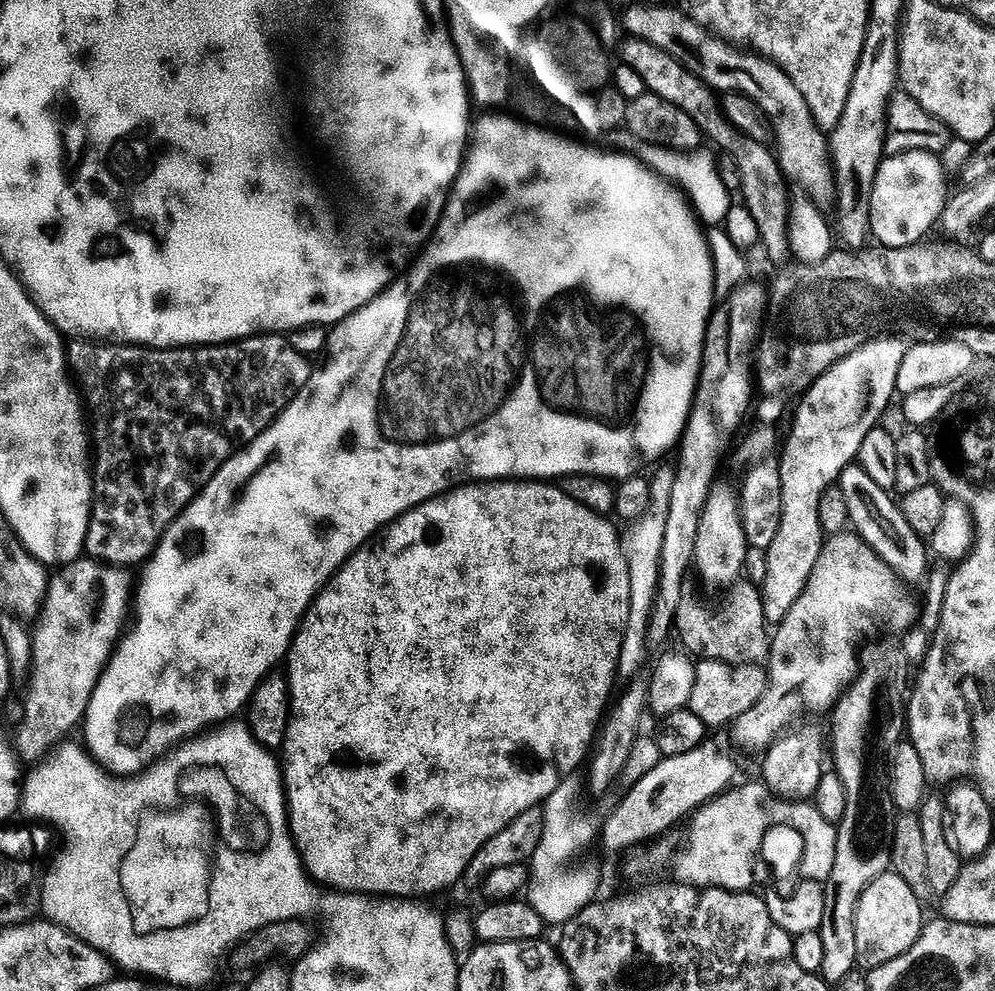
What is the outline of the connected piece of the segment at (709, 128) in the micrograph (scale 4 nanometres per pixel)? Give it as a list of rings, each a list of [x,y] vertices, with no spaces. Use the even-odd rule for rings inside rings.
[[[639,38],[625,39],[619,45],[619,52],[621,56],[619,59],[638,72],[651,95],[678,106],[678,110],[682,110],[686,114],[690,114],[690,118],[694,118],[694,122],[700,127],[705,141],[713,140],[718,146],[717,149],[729,152],[738,161],[744,164],[745,162],[753,164],[756,167],[754,169],[755,175],[761,176],[765,184],[765,190],[762,193],[764,205],[758,208],[759,216],[757,217],[761,247],[765,247],[772,254],[776,254],[780,250],[787,251],[790,247],[788,234],[790,192],[787,192],[784,186],[786,178],[782,173],[781,165],[778,163],[773,149],[765,146],[763,143],[754,141],[753,138],[744,136],[735,126],[729,123],[725,115],[719,109],[717,111],[714,108],[713,89],[701,77],[700,81],[690,69],[684,68],[688,66],[685,66],[676,57],[668,52],[663,52],[663,50],[651,44],[648,40]],[[771,151],[774,157],[772,157]]]

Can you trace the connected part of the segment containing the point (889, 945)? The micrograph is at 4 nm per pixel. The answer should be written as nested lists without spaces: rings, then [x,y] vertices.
[[[890,870],[872,880],[858,902],[854,918],[854,943],[858,946],[857,965],[861,969],[871,970],[886,966],[886,962],[894,962],[898,954],[906,954],[906,950],[910,950],[910,946],[918,942],[924,929],[924,907],[914,890],[910,890],[910,886],[902,882],[902,878],[898,878],[895,872]]]

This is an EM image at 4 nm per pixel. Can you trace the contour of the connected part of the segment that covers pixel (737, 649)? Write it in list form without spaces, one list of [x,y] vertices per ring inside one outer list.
[[[737,582],[727,593],[728,601],[721,612],[694,613],[681,610],[677,613],[675,627],[680,628],[683,651],[689,657],[716,660],[728,665],[759,665],[767,661],[772,649],[770,625],[764,613],[761,589],[751,582]]]

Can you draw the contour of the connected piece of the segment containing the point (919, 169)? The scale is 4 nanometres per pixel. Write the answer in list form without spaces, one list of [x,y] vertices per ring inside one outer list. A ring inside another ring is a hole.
[[[903,152],[889,155],[877,170],[872,199],[867,201],[868,222],[877,245],[904,248],[919,245],[923,236],[936,226],[946,205],[944,168],[931,152]]]

